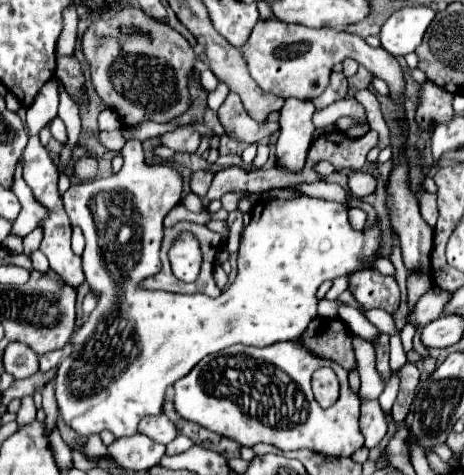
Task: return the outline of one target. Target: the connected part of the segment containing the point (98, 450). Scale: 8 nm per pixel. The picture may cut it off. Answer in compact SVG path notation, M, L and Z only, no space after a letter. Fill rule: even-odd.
M89 437L87 443L85 443L85 447L83 447L83 451L85 451L87 459L91 459L91 457L109 457L109 451L101 443L99 437Z

